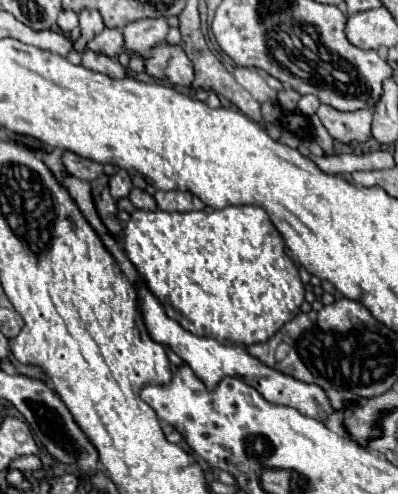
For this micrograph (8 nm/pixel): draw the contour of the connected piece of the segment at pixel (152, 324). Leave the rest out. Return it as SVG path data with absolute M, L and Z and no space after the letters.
M139 282L139 288L137 288L137 294L139 294L139 310L141 310L141 316L143 316L143 322L145 322L145 328L149 332L149 336L157 342L157 344L163 344L167 348L171 348L193 372L195 376L207 386L207 390L215 390L217 384L225 378L225 376L235 376L235 378L241 378L243 382L247 382L249 386L253 386L267 402L271 404L283 404L283 406L291 406L295 410L299 410L301 414L309 416L309 418L315 418L315 420L325 420L329 414L335 412L335 408L331 406L327 394L323 392L323 388L315 386L315 384L307 384L307 382L301 382L289 374L283 374L275 368L269 368L265 364L261 364L257 358L253 358L247 348L243 346L235 346L235 344L223 344L215 338L199 338L191 332L187 332L179 322L175 322L173 318L169 318L163 310L163 304L151 294L151 290L147 286L143 286L143 282Z

